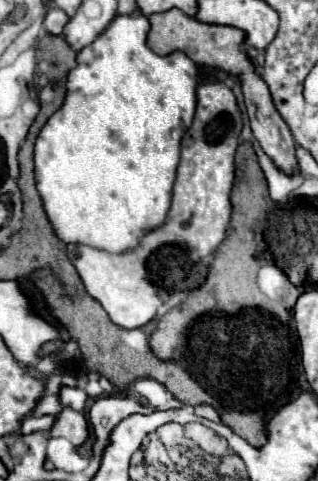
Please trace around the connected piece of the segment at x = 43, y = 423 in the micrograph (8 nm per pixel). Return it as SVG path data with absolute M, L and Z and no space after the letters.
M28 416L22 422L20 432L22 434L30 434L30 432L50 432L50 428L54 426L54 416Z

